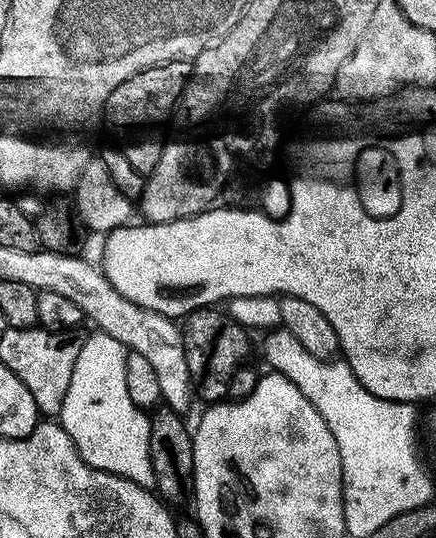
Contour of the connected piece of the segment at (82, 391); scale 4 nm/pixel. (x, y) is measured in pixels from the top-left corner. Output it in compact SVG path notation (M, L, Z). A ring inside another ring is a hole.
M103 333L95 334L78 350L60 422L88 466L119 475L141 487L153 488L154 474L148 449L150 420L147 412L134 404L128 395L125 380L128 351L120 341Z

